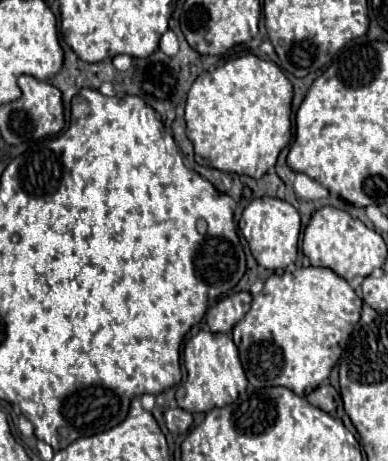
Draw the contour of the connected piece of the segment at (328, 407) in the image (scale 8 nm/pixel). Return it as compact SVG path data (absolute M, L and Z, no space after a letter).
M323 384L323 386L315 388L311 394L307 394L307 400L313 406L317 406L317 408L321 408L325 412L333 412L333 410L337 410L339 396L340 393L331 384Z

